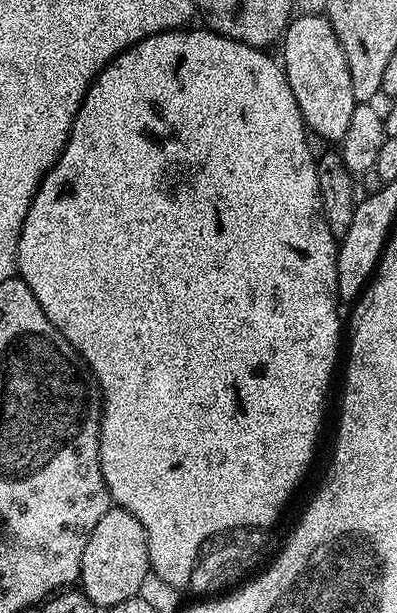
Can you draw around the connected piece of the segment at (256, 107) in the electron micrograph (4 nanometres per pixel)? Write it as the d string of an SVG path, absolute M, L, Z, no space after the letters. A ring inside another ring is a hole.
M184 27L184 28L181 28L181 29L170 29L170 30L169 30L169 31L165 31L165 32L164 32L164 33L158 33L158 34L157 34L157 35L149 35L149 36L148 36L148 37L146 37L146 38L145 38L145 39L141 39L141 40L140 40L140 41L139 41L139 42L138 42L138 43L137 43L137 44L136 44L136 45L131 45L131 46L130 46L130 47L128 47L128 48L127 48L127 49L126 49L126 50L125 50L125 51L124 51L124 53L119 53L119 54L118 54L118 55L117 55L117 56L116 56L116 57L114 57L114 58L113 58L113 59L112 59L112 61L111 61L111 64L109 64L109 65L107 65L107 66L106 66L106 67L104 67L104 68L103 68L103 69L102 69L102 71L100 71L100 73L99 73L99 74L98 74L98 75L97 75L97 76L96 76L96 77L95 77L95 81L94 81L94 83L93 83L93 84L92 84L92 85L91 85L91 86L89 86L89 87L88 87L88 89L87 89L87 95L86 95L86 97L84 97L84 98L83 98L83 104L82 104L82 105L80 105L80 106L79 106L79 113L78 113L78 114L77 114L77 115L76 115L76 117L75 117L75 122L74 122L74 123L73 123L73 127L72 127L72 128L71 128L71 133L70 133L70 134L69 134L69 136L67 136L67 145L66 145L66 146L65 146L65 148L64 148L64 149L63 149L63 153L62 153L62 155L61 155L61 156L60 156L60 157L58 157L58 158L57 158L57 160L55 160L55 166L53 166L53 168L52 168L52 169L50 169L50 170L49 170L49 171L48 171L48 172L47 172L47 174L45 174L45 175L44 175L44 176L43 176L43 182L41 182L41 184L40 184L40 185L39 185L39 189L38 189L38 191L36 191L36 192L35 192L35 197L34 197L34 199L32 199L32 201L31 201L31 206L30 206L30 207L29 207L29 215L25 215L25 223L24 223L24 224L23 224L23 226L22 226L22 227L21 227L21 235L20 235L20 236L19 236L19 256L18 256L18 258L17 258L17 273L18 273L18 276L19 276L19 277L20 277L20 278L21 278L21 279L22 279L22 281L24 281L24 283L26 283L26 285L27 285L27 286L28 286L28 287L29 287L29 291L33 291L33 295L34 295L34 296L35 296L35 298L36 298L36 299L37 299L37 303L41 303L41 311L45 311L45 315L46 315L46 316L47 316L47 318L48 318L48 319L49 319L49 323L53 323L53 327L57 327L57 331L61 331L61 335L65 335L65 339L66 339L66 340L67 340L67 342L68 342L68 343L69 343L69 344L71 344L71 346L73 346L73 348L75 348L75 350L77 350L77 352L79 352L79 354L80 354L80 355L81 355L81 356L83 356L83 360L84 360L84 361L86 361L86 362L87 362L87 365L88 365L88 367L90 367L90 369L91 369L91 374L93 374L93 375L94 375L94 377L95 377L95 382L96 382L96 383L97 383L97 384L99 384L99 391L100 391L100 393L102 393L102 394L103 394L103 422L102 422L102 423L101 423L101 427L100 427L100 428L99 428L99 458L100 458L100 459L101 459L101 475L102 475L102 476L103 476L103 478L104 478L104 479L105 479L105 483L106 483L106 484L107 484L107 490L109 490L109 491L110 491L110 493L111 493L111 500L112 500L112 502L114 502L114 504L115 504L115 505L116 505L116 506L118 506L118 508L120 508L120 509L124 509L124 510L125 510L125 511L129 511L129 512L130 512L130 513L132 513L132 515L133 515L133 516L134 516L134 517L136 517L136 518L137 518L137 520L138 520L138 521L139 521L139 522L140 522L140 523L141 523L141 527L145 527L145 535L146 535L146 536L147 536L147 546L148 546L148 547L149 547L149 559L150 559L150 560L151 560L151 573L152 573L152 574L154 574L154 576L156 576L156 575L157 575L157 576L159 576L159 577L160 577L160 579L161 579L161 580L163 580L163 581L164 581L164 583L165 583L165 584L167 584L167 585L172 585L172 587L173 587L173 588L175 588L175 589L184 589L184 590L186 590L186 589L187 589L187 588L188 588L188 586L190 586L190 584L191 584L191 576L192 576L192 575L193 575L193 567L194 567L194 566L195 566L195 561L196 561L196 559L198 559L198 558L199 558L199 554L200 554L200 552L201 552L201 550L202 550L202 549L203 549L203 548L204 548L204 546L206 546L206 545L207 545L207 544L208 544L208 542L210 542L210 541L211 541L211 540L212 540L212 539L214 539L214 538L216 538L216 537L218 537L218 536L220 536L220 535L223 535L223 534L226 534L226 533L227 533L227 532L228 532L228 531L238 531L238 530L240 530L240 529L250 529L250 530L252 530L252 531L263 531L263 530L266 530L266 529L267 529L267 528L268 528L268 527L267 527L267 526L266 526L266 525L271 525L271 524L273 524L273 523L274 523L274 521L275 521L275 520L277 520L277 519L278 519L278 517L279 517L279 516L281 516L281 515L282 515L282 513L283 513L283 508L285 508L285 507L286 507L286 505L287 505L287 500L289 500L289 499L290 499L290 497L291 497L291 492L293 492L293 491L294 491L294 489L295 489L295 488L297 488L297 487L298 487L298 485L299 485L299 480L301 480L301 479L302 479L302 477L303 477L303 476L305 476L305 475L306 475L306 473L307 473L307 468L309 468L309 467L310 467L310 465L311 465L311 460L313 460L313 459L314 459L314 457L315 457L315 444L317 444L317 443L318 443L318 441L319 441L319 432L321 432L321 431L322 431L322 429L323 429L323 408L325 408L325 407L326 407L326 405L327 405L327 392L329 392L329 391L330 391L330 389L331 389L331 376L333 376L333 375L334 375L334 373L335 373L335 364L337 364L337 363L338 363L338 361L339 361L339 364L340 364L340 361L341 361L341 353L340 353L340 357L339 357L339 308L341 308L341 302L340 302L340 299L339 299L339 292L338 292L338 291L337 291L337 241L336 241L336 240L335 240L335 238L334 238L334 237L333 237L333 235L331 235L331 234L330 234L330 231L329 231L329 227L327 227L327 226L326 226L326 221L325 221L325 215L324 215L324 214L323 214L323 213L322 213L322 203L321 203L321 192L320 192L320 188L319 188L319 187L318 187L318 179L317 179L317 171L316 171L316 170L315 170L315 163L316 163L316 154L315 154L315 153L314 153L314 152L313 152L313 150L312 150L312 151L311 151L311 149L310 149L310 147L309 147L309 146L307 146L307 137L308 137L308 138L309 138L309 130L308 130L308 128L307 128L307 126L306 126L306 125L304 125L304 123L303 123L303 116L302 116L302 115L301 115L301 111L300 111L300 110L299 110L299 108L298 108L298 107L297 107L297 99L293 99L293 91L289 91L289 83L288 83L288 82L287 82L287 77L286 77L286 75L284 75L284 74L283 74L283 66L282 66L282 64L280 64L280 62L279 62L279 61L278 61L278 60L276 60L276 58L275 58L275 61L274 61L274 59L273 59L273 58L271 58L271 57L270 57L270 55L269 55L269 54L267 54L267 53L270 53L270 52L267 52L267 51L264 51L264 50L263 50L263 49L262 49L262 48L259 48L259 47L256 47L256 46L253 46L253 45L246 45L246 44L245 44L245 43L241 43L241 42L240 42L240 41L234 41L234 40L233 40L233 39L229 39L229 38L228 38L228 37L226 37L226 36L225 36L225 35L221 35L221 34L220 34L220 33L215 33L215 32L214 32L214 31L213 31L213 30L211 30L211 29L208 29L208 28L206 28L206 27L200 27L200 29L191 29L191 28L192 28L192 27Z

